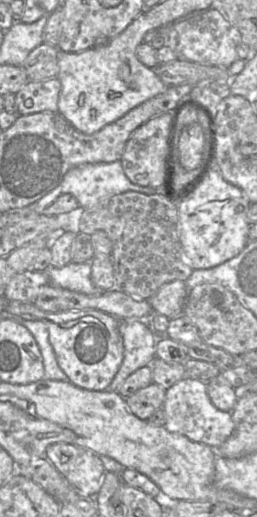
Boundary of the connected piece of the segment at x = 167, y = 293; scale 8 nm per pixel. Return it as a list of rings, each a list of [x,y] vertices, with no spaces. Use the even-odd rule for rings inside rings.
[[[174,280],[163,284],[149,301],[156,314],[166,316],[169,320],[183,314],[188,288],[184,281]]]

